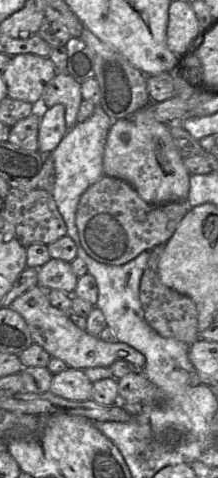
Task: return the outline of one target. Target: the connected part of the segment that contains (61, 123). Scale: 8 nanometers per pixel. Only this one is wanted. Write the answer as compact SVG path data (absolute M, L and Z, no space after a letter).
M56 104L49 109L38 111L40 111L38 151L43 155L51 155L69 130L65 124L65 107Z

